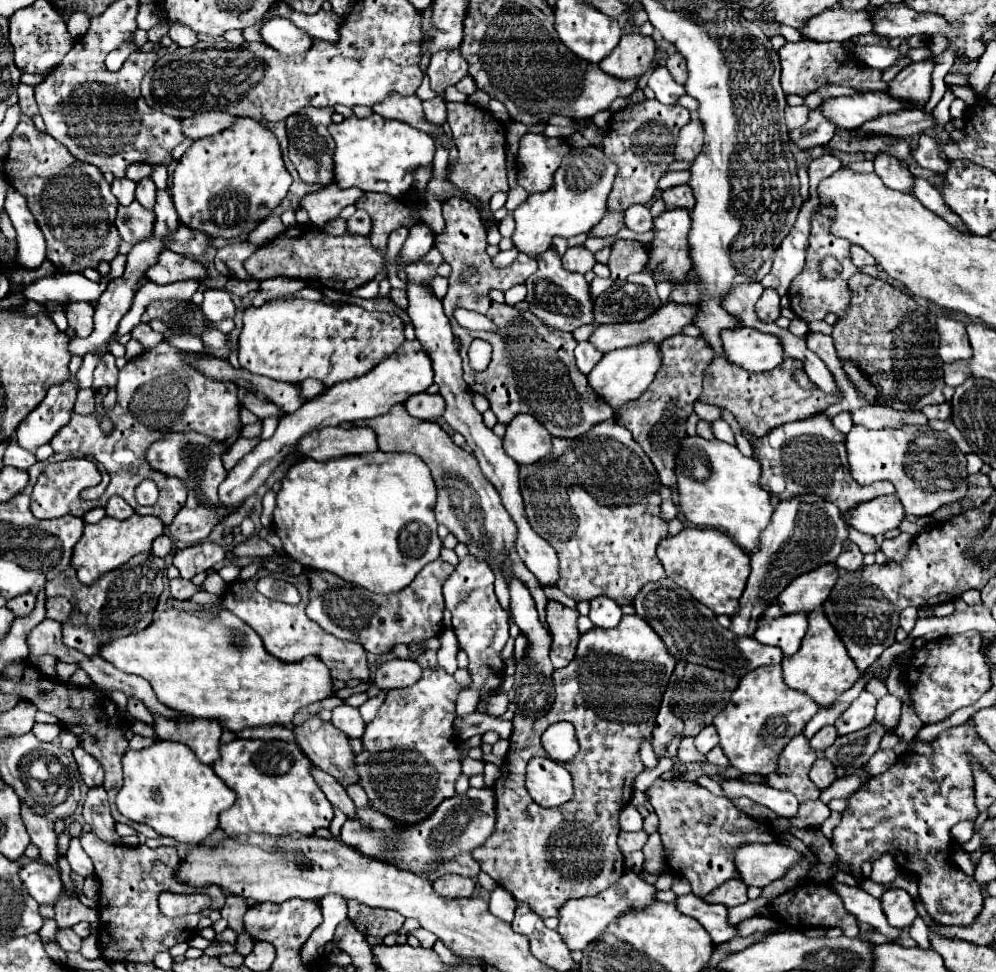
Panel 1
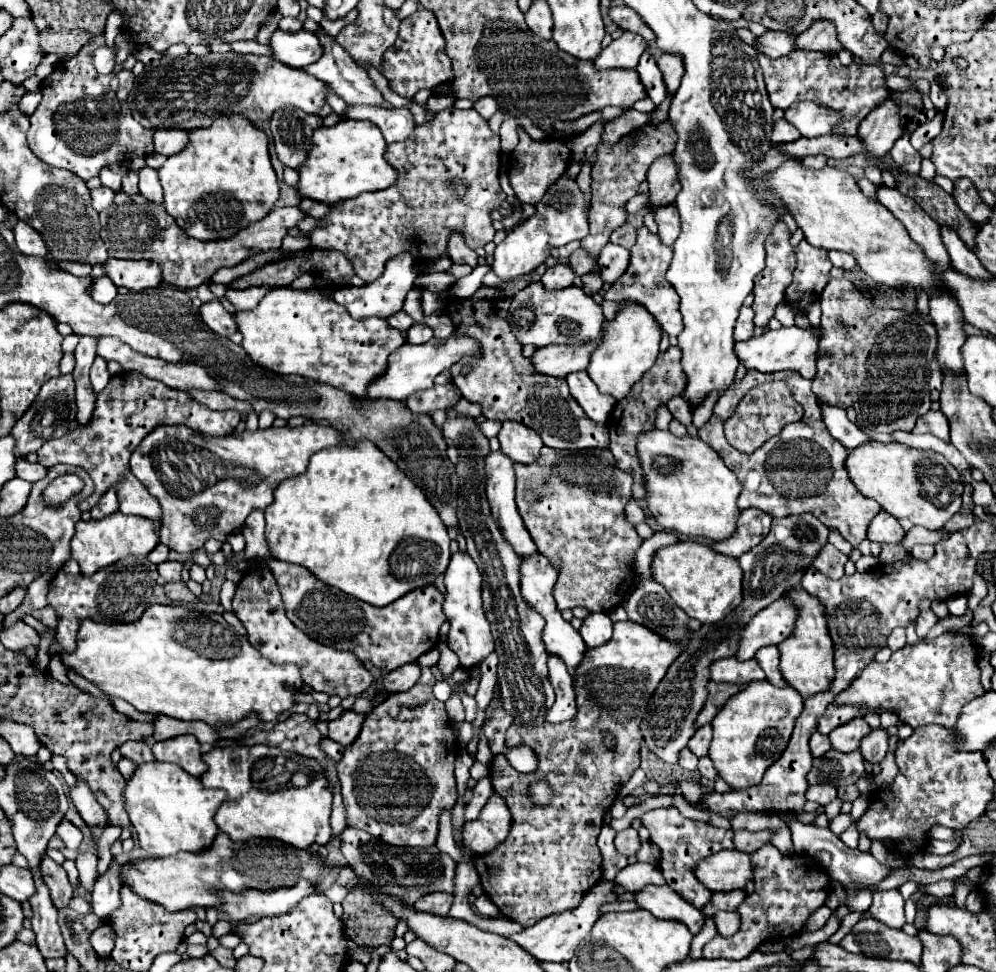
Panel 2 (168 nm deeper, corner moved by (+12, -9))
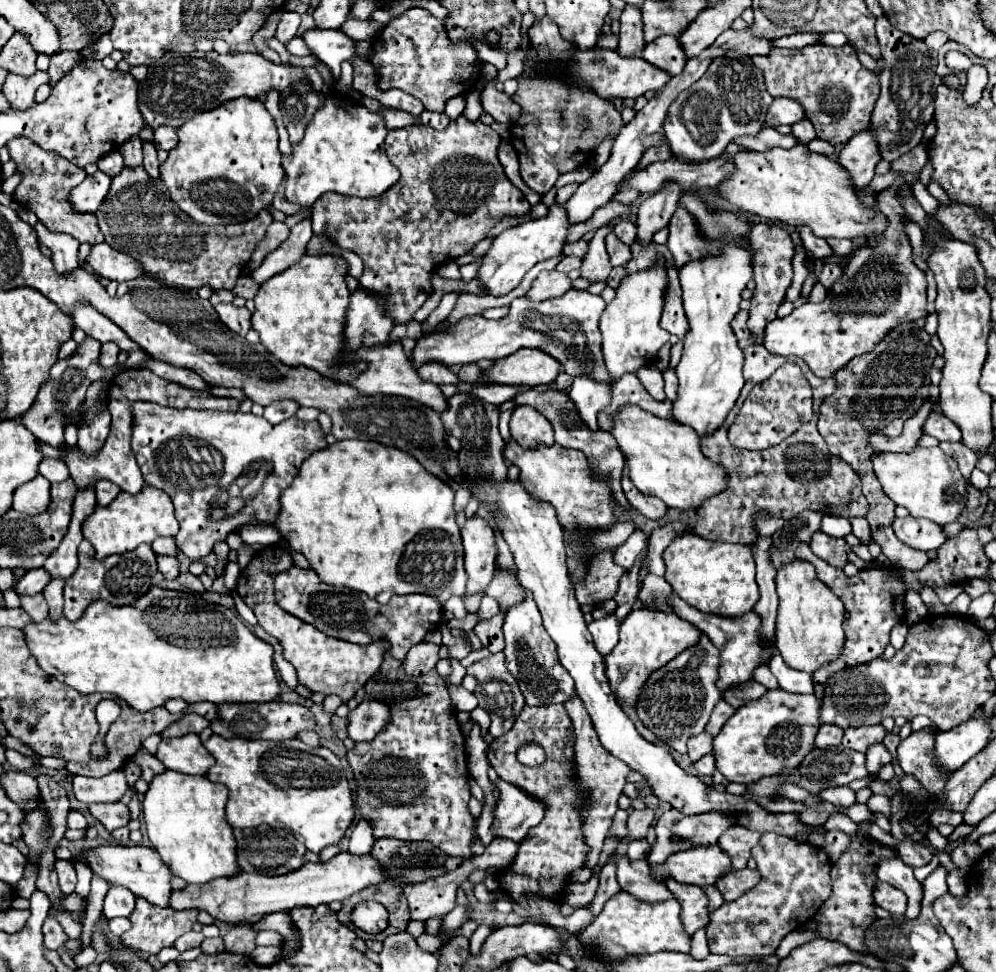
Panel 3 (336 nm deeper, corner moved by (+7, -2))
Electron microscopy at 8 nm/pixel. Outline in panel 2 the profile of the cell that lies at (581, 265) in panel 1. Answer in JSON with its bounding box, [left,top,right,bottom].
[542,265,576,291]

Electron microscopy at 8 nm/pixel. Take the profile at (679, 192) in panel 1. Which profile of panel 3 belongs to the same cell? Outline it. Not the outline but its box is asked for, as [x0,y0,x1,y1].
[667,206,719,266]

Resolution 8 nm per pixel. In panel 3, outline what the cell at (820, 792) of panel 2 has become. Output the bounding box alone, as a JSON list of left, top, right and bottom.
[819,786,855,806]

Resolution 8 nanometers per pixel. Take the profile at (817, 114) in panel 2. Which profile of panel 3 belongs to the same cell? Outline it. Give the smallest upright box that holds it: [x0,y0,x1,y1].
[767,98,805,126]

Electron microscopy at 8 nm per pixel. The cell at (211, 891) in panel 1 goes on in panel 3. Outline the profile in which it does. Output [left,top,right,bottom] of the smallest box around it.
[121,898,199,956]

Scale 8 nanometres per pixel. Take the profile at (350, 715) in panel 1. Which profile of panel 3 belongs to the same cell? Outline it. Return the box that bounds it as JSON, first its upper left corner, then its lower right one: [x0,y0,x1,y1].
[347,700,389,742]

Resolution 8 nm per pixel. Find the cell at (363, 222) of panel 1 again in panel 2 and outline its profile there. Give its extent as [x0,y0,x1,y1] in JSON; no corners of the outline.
[310,109,506,283]

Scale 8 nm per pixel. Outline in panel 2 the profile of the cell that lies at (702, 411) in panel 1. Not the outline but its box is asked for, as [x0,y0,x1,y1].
[666,395,692,425]

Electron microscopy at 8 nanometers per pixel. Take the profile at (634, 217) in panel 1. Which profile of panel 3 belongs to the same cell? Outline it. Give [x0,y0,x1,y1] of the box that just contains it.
[613,220,637,246]

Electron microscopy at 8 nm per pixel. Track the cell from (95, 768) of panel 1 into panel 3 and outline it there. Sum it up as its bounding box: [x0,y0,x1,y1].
[89,804,129,830]

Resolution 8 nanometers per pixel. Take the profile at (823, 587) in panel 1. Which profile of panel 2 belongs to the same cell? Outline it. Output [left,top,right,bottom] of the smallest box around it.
[736,597,798,661]

